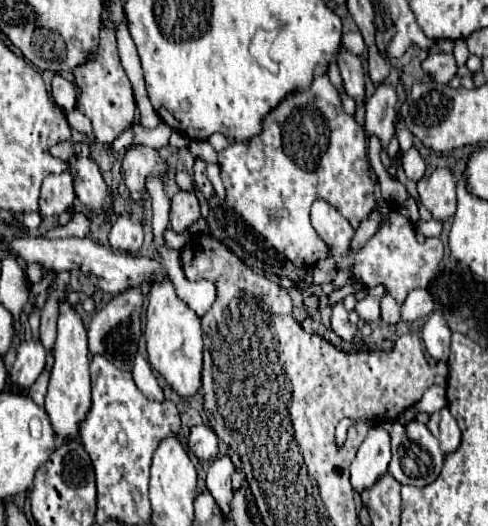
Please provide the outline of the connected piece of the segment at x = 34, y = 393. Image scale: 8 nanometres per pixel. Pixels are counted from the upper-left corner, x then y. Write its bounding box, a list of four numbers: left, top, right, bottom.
[27,370,49,408]

